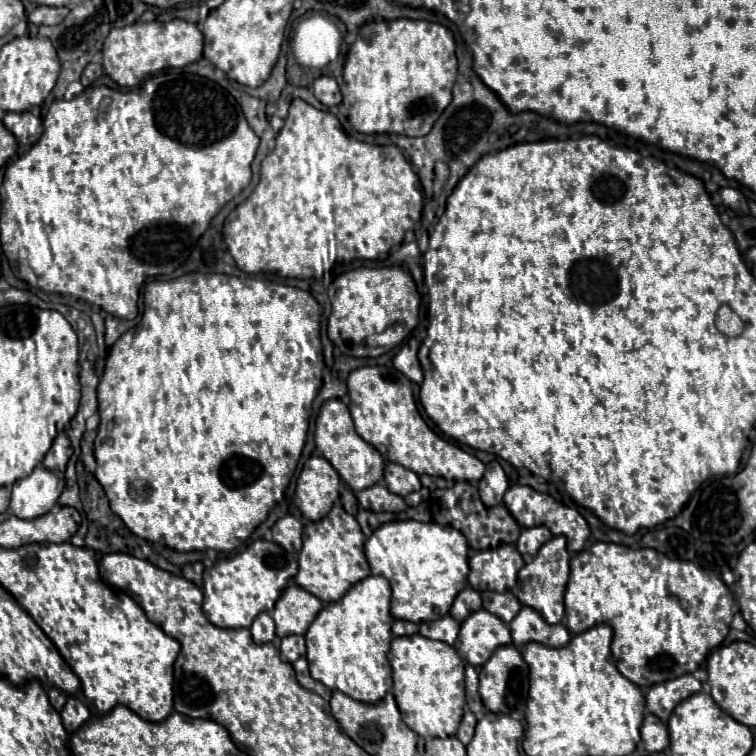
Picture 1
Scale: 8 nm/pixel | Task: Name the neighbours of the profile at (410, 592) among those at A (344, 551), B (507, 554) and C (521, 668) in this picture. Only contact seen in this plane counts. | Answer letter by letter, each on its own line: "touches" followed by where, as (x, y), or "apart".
A: touches (366, 556)
B: touches (469, 569)
C: apart

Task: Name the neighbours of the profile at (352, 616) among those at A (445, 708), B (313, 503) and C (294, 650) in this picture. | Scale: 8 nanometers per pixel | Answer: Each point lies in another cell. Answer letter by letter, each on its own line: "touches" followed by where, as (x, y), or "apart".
A: touches (390, 665)
B: apart
C: touches (305, 645)

